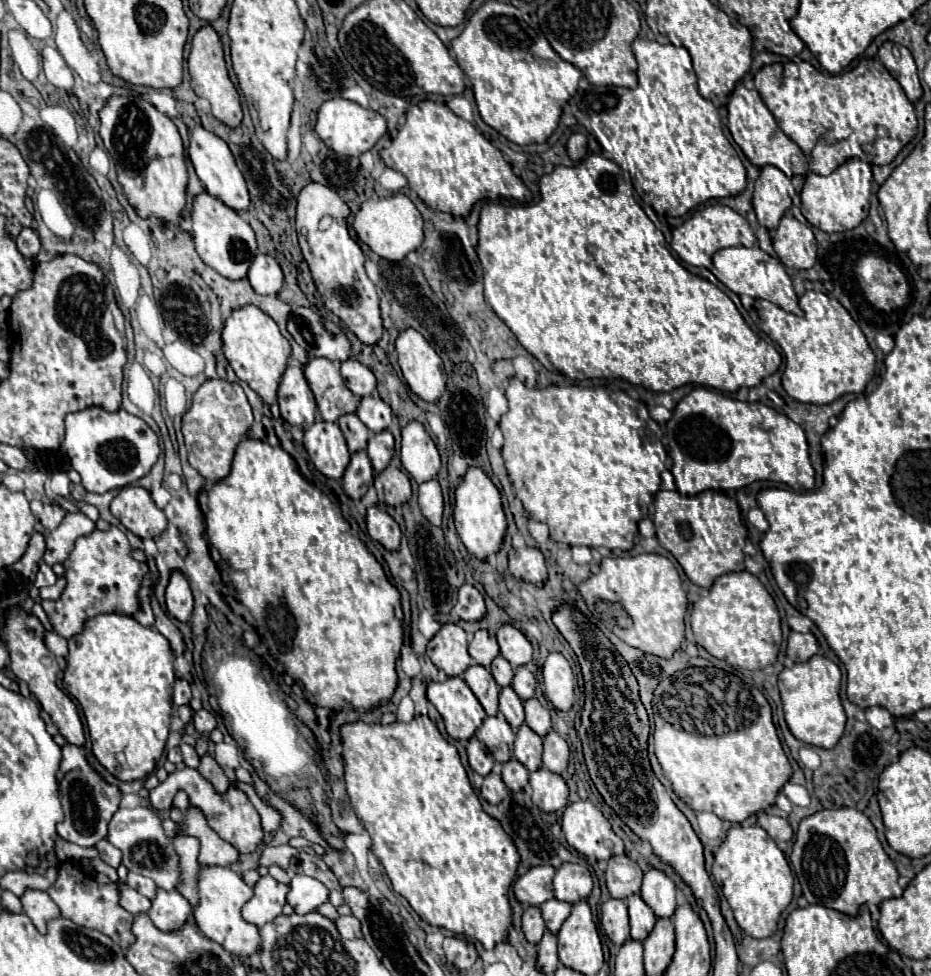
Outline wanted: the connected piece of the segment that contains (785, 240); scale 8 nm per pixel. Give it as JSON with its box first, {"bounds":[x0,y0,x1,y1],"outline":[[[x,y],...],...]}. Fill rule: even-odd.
{"bounds":[772,214,816,270],"outline":[[[786,214],[780,220],[780,226],[776,228],[772,242],[784,266],[808,270],[816,264],[816,238],[812,230],[806,224],[798,222],[792,214]]]}

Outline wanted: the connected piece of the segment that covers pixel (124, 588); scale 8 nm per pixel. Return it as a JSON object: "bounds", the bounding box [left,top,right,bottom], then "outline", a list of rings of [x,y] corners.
{"bounds":[42,526,148,638],"outline":[[[112,526],[110,530],[94,530],[92,534],[78,538],[72,554],[64,562],[66,568],[66,588],[62,596],[56,602],[44,600],[42,606],[54,626],[54,632],[72,638],[80,632],[84,632],[84,626],[88,618],[94,618],[96,614],[116,612],[116,614],[128,614],[134,616],[140,608],[140,582],[144,580],[144,574],[148,574],[146,562],[136,562],[130,556],[130,544],[122,530]]]}

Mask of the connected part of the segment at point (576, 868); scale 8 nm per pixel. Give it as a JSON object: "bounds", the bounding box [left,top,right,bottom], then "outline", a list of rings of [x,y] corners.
{"bounds":[554,862,592,904],"outline":[[[564,862],[554,876],[554,896],[558,900],[576,904],[592,892],[592,874],[586,866],[576,862]]]}

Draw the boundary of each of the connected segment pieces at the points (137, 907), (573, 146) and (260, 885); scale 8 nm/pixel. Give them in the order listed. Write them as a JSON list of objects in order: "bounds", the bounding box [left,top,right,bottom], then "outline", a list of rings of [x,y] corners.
[{"bounds":[118,884,152,914],"outline":[[[118,884],[120,888],[120,906],[124,906],[130,914],[148,914],[148,906],[152,906],[152,902],[138,894],[134,888],[126,886],[126,884]]]},{"bounds":[566,134,588,162],"outline":[[[572,134],[568,144],[566,144],[566,150],[568,150],[570,160],[580,162],[588,154],[588,150],[586,150],[586,136],[584,134]]]},{"bounds":[242,874,288,928],"outline":[[[270,874],[262,876],[254,886],[254,896],[242,906],[242,916],[250,924],[256,924],[262,928],[264,924],[272,922],[276,916],[282,914],[282,908],[286,904],[288,884],[276,882]]]}]

